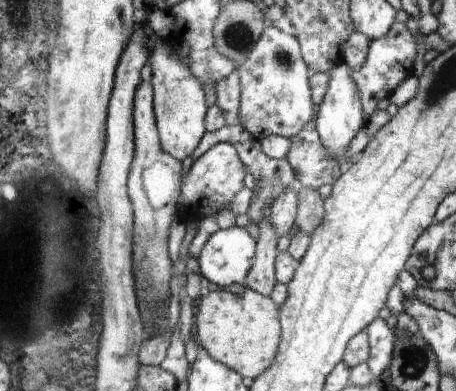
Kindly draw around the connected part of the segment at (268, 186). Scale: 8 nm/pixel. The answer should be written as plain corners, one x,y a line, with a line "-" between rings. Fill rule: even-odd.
239,123
234,124
233,126
225,126
215,132
206,132
199,147
182,161
183,168
185,170
190,169
193,166
193,163
196,162
196,160
199,160
213,145
224,143
226,141
235,146
241,160
244,162
244,165
247,166
249,173
254,177
256,182
255,188
258,189
258,192
256,192
256,196
253,196
254,200
251,201
250,208
248,208
248,212
246,213
250,218
251,227
255,227
256,225
260,225
265,211
271,207
271,205
289,187
293,186
293,183
295,182
294,170
290,167
287,159
268,158
268,156
262,151
261,139
255,138

